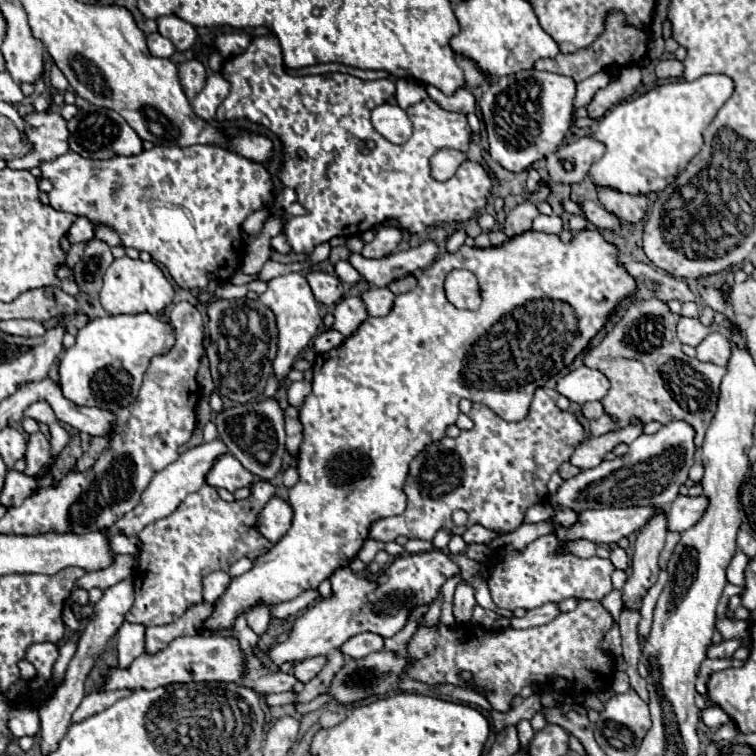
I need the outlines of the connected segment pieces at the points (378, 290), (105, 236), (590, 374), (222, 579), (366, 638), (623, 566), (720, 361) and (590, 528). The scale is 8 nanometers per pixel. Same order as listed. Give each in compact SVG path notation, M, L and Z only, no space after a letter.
M371 287L371 289L363 291L359 297L361 297L369 317L387 315L389 309L393 307L393 299L395 299L395 295L389 291L389 287Z
M101 227L101 229L97 229L93 239L105 241L109 247L115 247L115 245L119 245L119 237L117 237L117 233L115 233L113 229L109 229L109 227Z
M585 365L565 373L555 387L563 397L579 405L587 401L601 401L609 391L609 381L603 373L589 369Z
M213 571L213 573L209 573L203 579L203 599L207 603L217 601L225 593L225 589L229 587L231 581L233 581L233 577L229 573L225 573L225 571Z
M359 633L341 645L341 653L351 659L361 659L381 649L383 649L383 637L375 633Z
M621 547L611 549L611 557L609 559L615 565L615 569L621 569L621 571L627 571L629 569L629 557L627 557L627 553Z
M713 331L697 345L697 359L711 361L715 365L727 365L731 351L733 351L733 343L721 333Z
M629 507L629 509L589 509L583 511L575 525L563 527L557 525L553 535L559 543L559 553L567 553L565 543L587 539L597 545L617 543L621 537L627 537L639 531L649 517L653 507Z

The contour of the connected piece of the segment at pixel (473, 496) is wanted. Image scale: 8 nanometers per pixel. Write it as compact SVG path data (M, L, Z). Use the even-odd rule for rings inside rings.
M539 387L533 395L527 417L519 423L509 423L509 421L501 419L495 411L491 411L483 403L473 403L473 409L469 413L469 417L473 421L473 429L461 431L459 437L455 437L455 439L443 437L441 441L427 445L425 451L419 453L411 461L409 475L403 485L403 491L407 495L407 509L397 517L387 517L387 519L375 521L371 525L369 539L389 543L389 541L395 541L399 535L405 535L407 539L431 541L439 529L449 529L453 535L461 535L467 527L471 527L475 523L479 523L487 529L493 529L497 533L507 533L507 531L513 531L515 527L519 527L523 523L525 511L531 505L547 499L549 477L559 469L559 465L563 461L569 461L573 449L585 439L585 431L583 431L581 423L571 413L559 411L555 405L557 399L559 399L559 393L555 389ZM457 509L463 509L469 515L469 521L463 527L455 525L451 519L453 511L457 511Z

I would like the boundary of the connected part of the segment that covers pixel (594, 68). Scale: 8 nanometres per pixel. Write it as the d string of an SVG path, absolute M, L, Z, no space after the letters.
M609 11L605 17L605 29L603 33L593 41L593 45L579 49L575 53L559 53L553 59L541 59L535 63L537 71L551 71L557 75L565 75L565 77L573 77L575 83L603 71L609 67L625 67L631 63L639 63L639 59L645 57L645 53L649 51L649 33L647 27L635 27L627 21L625 13L621 11Z

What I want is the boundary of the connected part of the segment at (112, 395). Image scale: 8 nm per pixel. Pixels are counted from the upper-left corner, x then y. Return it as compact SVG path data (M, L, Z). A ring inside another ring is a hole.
M139 313L91 319L79 329L75 345L65 351L59 363L59 387L63 397L79 407L99 407L107 411L131 405L141 389L149 359L157 353L167 353L173 343L175 337L165 317Z

